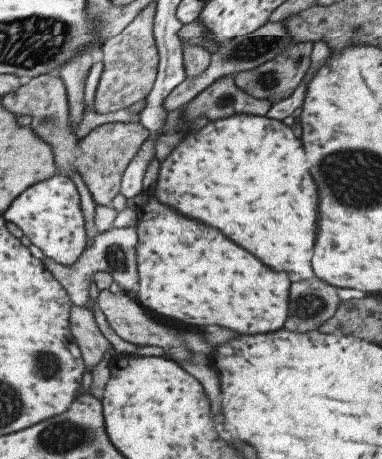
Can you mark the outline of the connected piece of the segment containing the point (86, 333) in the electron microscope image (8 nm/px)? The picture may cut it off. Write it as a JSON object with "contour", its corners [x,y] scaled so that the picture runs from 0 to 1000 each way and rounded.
{"contour":[[[191,662],[178,702],[191,745],[209,758],[223,802],[238,810],[251,793],[262,793],[272,771],[298,756],[257,717],[238,675]]]}

